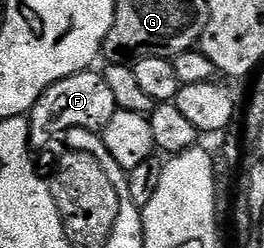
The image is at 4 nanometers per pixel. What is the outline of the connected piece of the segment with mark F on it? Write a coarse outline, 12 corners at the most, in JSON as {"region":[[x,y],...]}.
{"region":[[101,72],[49,85],[30,108],[31,150],[69,129],[100,131],[118,109]]}

